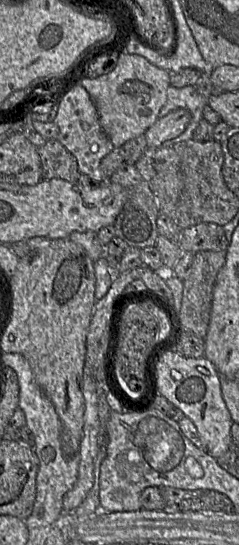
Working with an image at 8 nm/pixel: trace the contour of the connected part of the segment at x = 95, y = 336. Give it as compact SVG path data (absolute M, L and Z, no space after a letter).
M143 264L140 267L134 268L124 273L115 273L115 279L109 288L106 295L97 300L94 306L91 322L89 325L87 338L86 338L86 354L85 363L83 368L82 377L82 393L85 403L84 411L84 425L83 425L83 437L79 445L79 467L78 467L78 478L73 488L67 492L63 498L63 510L64 513L74 513L77 517L88 517L94 513L101 511L99 504L99 477L100 477L100 466L102 461L107 455L108 446L108 420L112 409L108 403L108 394L111 394L106 373L106 358L111 339L111 333L113 328L113 319L115 314L116 302L120 296L124 293L125 288L132 281L140 279L141 274L145 269L149 269Z

